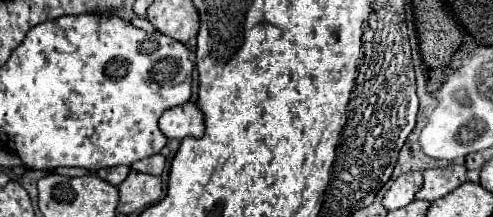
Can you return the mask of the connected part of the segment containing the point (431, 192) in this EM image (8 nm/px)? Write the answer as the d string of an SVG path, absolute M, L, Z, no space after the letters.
M449 165L447 169L425 169L423 171L423 187L417 193L417 199L423 201L435 201L453 189L457 189L461 183L465 183L465 167L463 165Z

